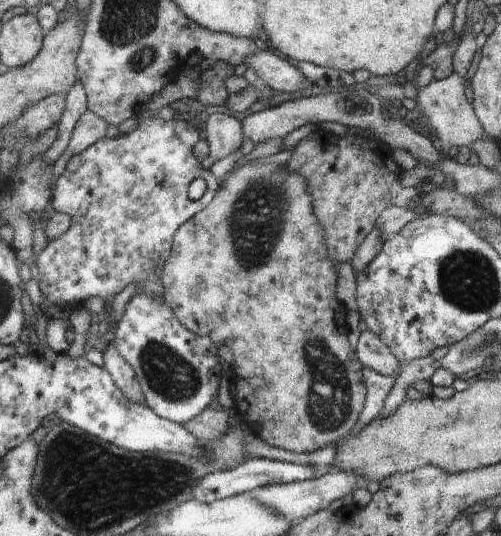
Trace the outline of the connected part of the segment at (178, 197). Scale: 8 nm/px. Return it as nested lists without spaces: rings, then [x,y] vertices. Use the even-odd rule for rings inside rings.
[[[151,116],[147,121],[140,122],[132,133],[120,134],[119,137],[116,138],[104,136],[96,143],[93,143],[86,151],[76,154],[71,159],[67,170],[60,175],[58,181],[56,181],[52,207],[56,212],[65,213],[73,217],[74,225],[72,225],[68,233],[48,243],[46,249],[39,256],[33,256],[33,261],[36,262],[41,272],[40,287],[42,289],[42,298],[44,299],[43,303],[45,303],[46,300],[50,300],[61,306],[68,306],[74,311],[76,308],[86,305],[87,301],[91,298],[90,295],[92,295],[92,298],[94,298],[94,295],[98,295],[98,299],[105,301],[108,295],[112,295],[112,293],[116,294],[116,291],[124,289],[128,283],[138,283],[136,294],[140,292],[151,293],[161,302],[164,302],[164,299],[162,299],[163,283],[161,280],[161,269],[165,259],[172,255],[173,237],[177,229],[180,228],[185,221],[192,219],[201,209],[204,209],[208,204],[212,203],[213,197],[217,195],[218,187],[220,187],[220,183],[216,181],[216,177],[214,177],[212,172],[202,169],[200,160],[193,154],[194,144],[197,143],[198,137],[200,137],[198,132],[198,129],[192,127],[191,123],[186,123],[185,119],[165,121],[161,118],[153,118]],[[198,177],[202,177],[206,182],[206,191],[200,199],[191,200],[188,196],[188,186],[194,179],[198,179]],[[160,262],[162,262],[162,267],[157,268]]]

